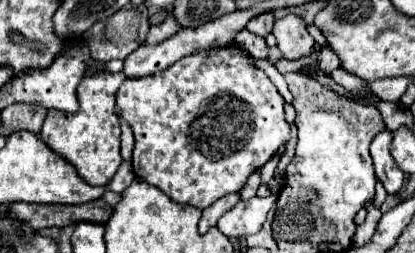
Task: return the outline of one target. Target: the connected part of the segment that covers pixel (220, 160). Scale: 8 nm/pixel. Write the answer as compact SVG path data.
M236 44L184 56L170 68L150 76L128 78L116 94L116 104L120 116L134 130L134 174L160 188L174 202L198 210L208 208L226 194L240 192L248 176L260 170L290 138L290 126L284 120L284 98L256 66L254 58Z

